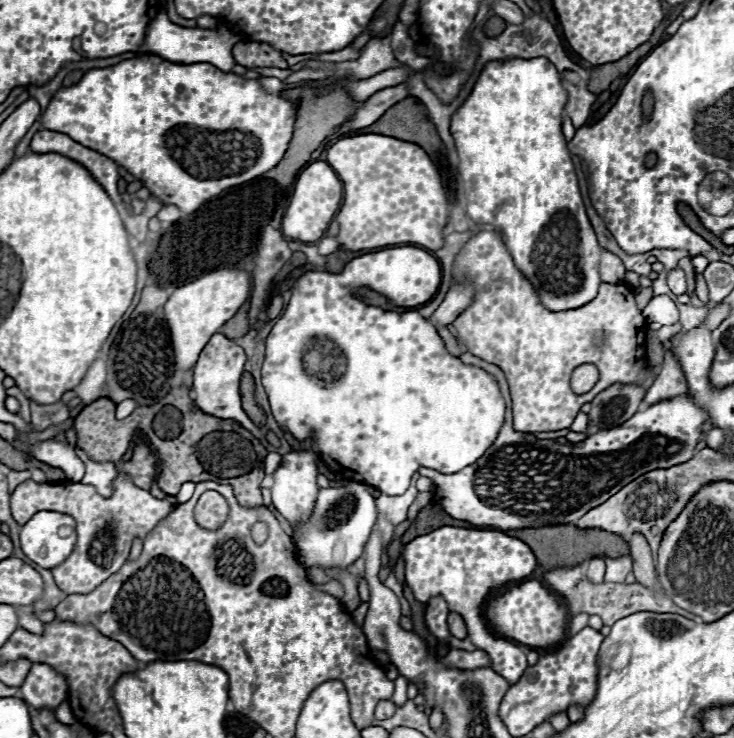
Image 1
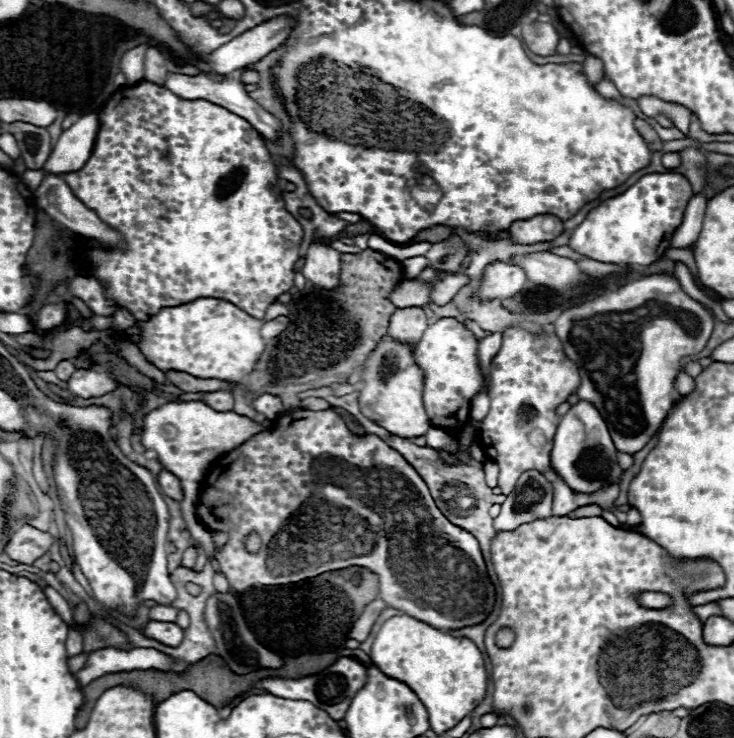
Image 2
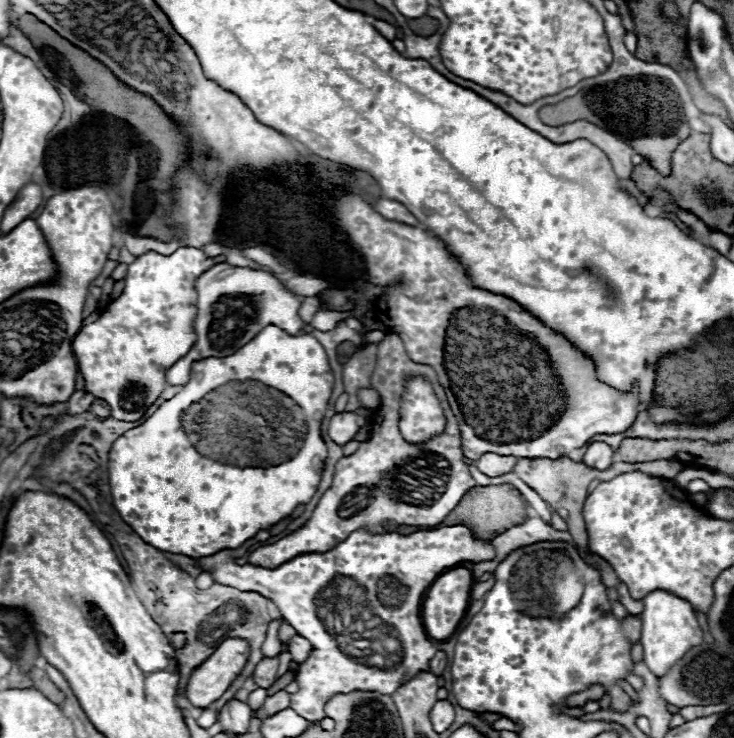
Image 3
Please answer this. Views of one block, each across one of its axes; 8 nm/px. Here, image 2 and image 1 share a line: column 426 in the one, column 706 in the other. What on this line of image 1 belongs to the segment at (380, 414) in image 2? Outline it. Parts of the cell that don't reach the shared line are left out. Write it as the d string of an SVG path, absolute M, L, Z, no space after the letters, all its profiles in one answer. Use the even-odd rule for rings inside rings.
M464 352L460 360L494 374L506 400L506 422L494 444L478 462L456 474L442 474L432 468L420 468L418 472L434 482L434 498L452 518L466 520L476 526L512 530L576 522L638 476L656 468L670 468L688 462L700 436L708 428L714 428L706 412L692 402L692 396L684 394L658 402L644 412L636 412L622 426L600 430L580 444L570 444L566 438L536 440L532 434L516 432L512 428L510 394L502 370L468 352Z

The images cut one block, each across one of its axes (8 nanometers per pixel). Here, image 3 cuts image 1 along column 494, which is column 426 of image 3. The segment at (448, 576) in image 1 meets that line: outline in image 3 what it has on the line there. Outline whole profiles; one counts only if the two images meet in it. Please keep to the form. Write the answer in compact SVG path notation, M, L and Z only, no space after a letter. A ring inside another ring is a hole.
M444 526L438 530L420 530L410 536L394 532L372 536L366 530L356 530L328 552L300 554L272 570L250 564L238 566L234 558L236 550L220 550L196 562L220 584L272 598L288 624L300 636L306 636L312 650L306 662L298 666L294 678L298 682L298 692L292 694L290 708L306 720L322 720L326 718L326 700L336 694L356 690L394 694L406 680L418 676L418 672L428 672L428 662L436 654L436 644L426 636L420 620L422 594L444 568L466 560L492 560L494 548L488 546L488 542L474 540L466 526ZM384 576L394 576L398 580L398 598L382 596L380 582ZM326 610L340 614L350 644L340 646L328 634L322 622L322 612Z

